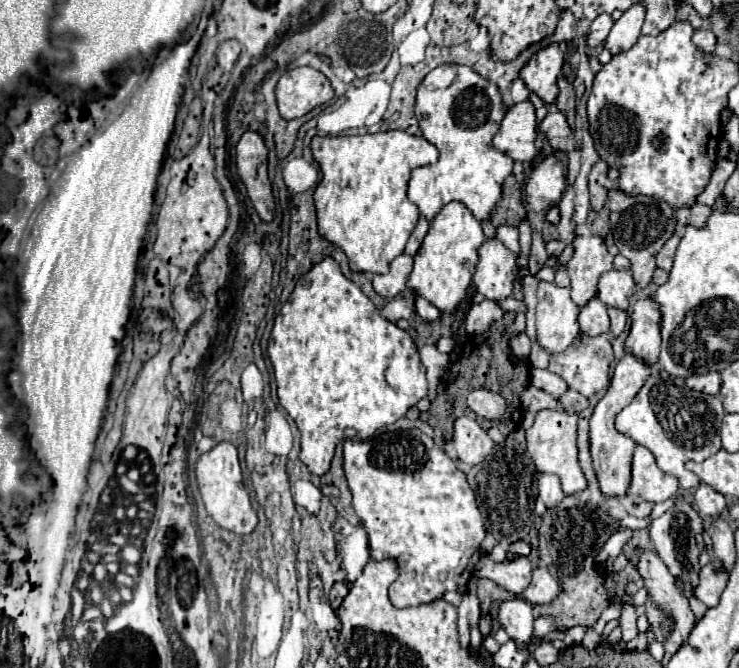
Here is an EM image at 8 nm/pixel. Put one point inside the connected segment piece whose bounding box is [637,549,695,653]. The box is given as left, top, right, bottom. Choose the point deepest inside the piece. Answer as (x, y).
(668, 611)

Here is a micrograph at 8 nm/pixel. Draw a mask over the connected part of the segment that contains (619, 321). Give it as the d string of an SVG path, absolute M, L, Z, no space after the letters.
M611 307L609 309L609 319L611 319L611 327L609 327L609 335L611 337L619 337L625 331L625 323L627 323L627 315L621 309Z

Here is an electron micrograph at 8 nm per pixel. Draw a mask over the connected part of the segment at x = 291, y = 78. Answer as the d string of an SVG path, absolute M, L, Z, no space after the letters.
M297 67L281 75L275 95L281 117L291 121L329 103L333 99L333 87L321 71L313 67Z

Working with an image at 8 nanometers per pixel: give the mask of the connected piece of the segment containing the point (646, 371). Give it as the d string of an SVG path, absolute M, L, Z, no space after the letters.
M627 351L623 355L623 359L617 363L613 377L611 377L611 385L609 385L605 397L597 403L593 417L589 421L589 427L591 427L591 431L589 431L591 457L593 457L593 465L595 465L595 471L597 471L601 491L607 497L623 495L627 491L629 481L631 481L631 455L633 455L633 449L635 449L635 441L625 437L623 433L619 433L615 429L615 417L623 407L627 407L635 399L637 391L643 387L643 383L651 375L651 371L653 371L653 365L645 363L643 359L637 359L631 351Z

